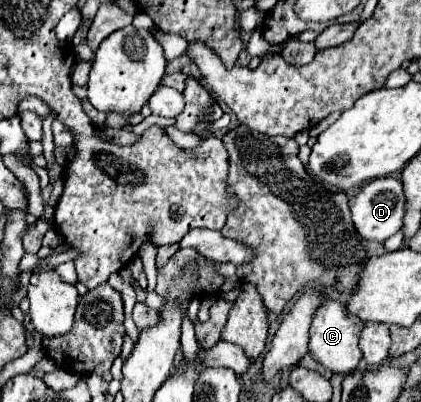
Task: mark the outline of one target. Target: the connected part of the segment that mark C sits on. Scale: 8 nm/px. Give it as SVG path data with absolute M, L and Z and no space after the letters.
M326 301L314 313L312 327L310 327L308 349L310 349L312 357L318 363L322 363L326 369L330 369L332 373L340 373L340 375L352 373L362 361L362 351L358 347L358 339L360 339L362 329L364 329L364 321L360 321L356 315L348 313L348 309L342 303Z

